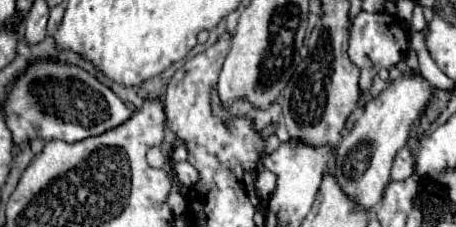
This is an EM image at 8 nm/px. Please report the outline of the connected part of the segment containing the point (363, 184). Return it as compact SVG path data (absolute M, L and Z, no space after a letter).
M419 72L413 76L403 76L389 84L375 100L365 104L363 116L355 122L349 140L341 140L335 152L333 176L341 182L341 190L357 202L357 208L371 210L381 202L383 190L389 182L389 172L393 158L399 148L407 144L411 124L419 118L423 108L431 100L431 84L421 78Z

